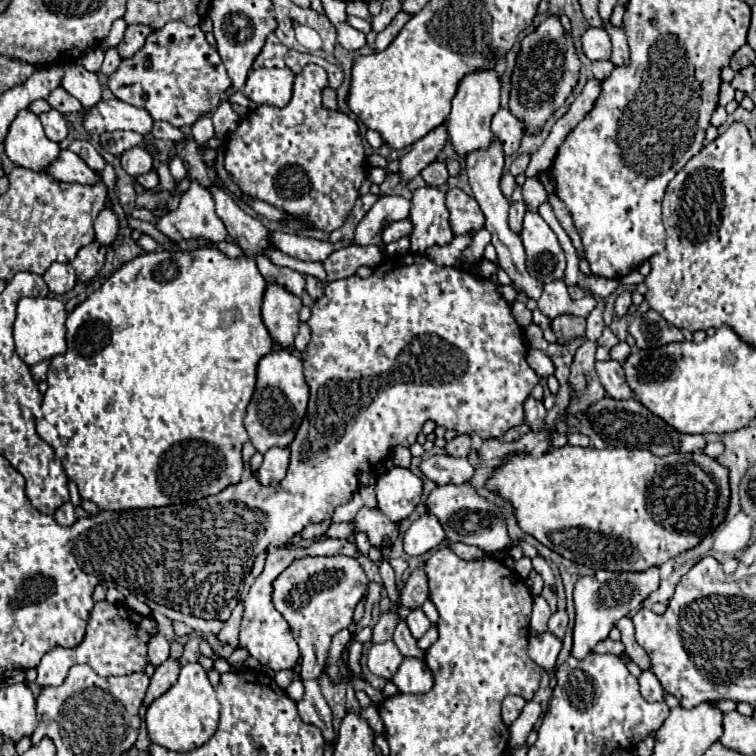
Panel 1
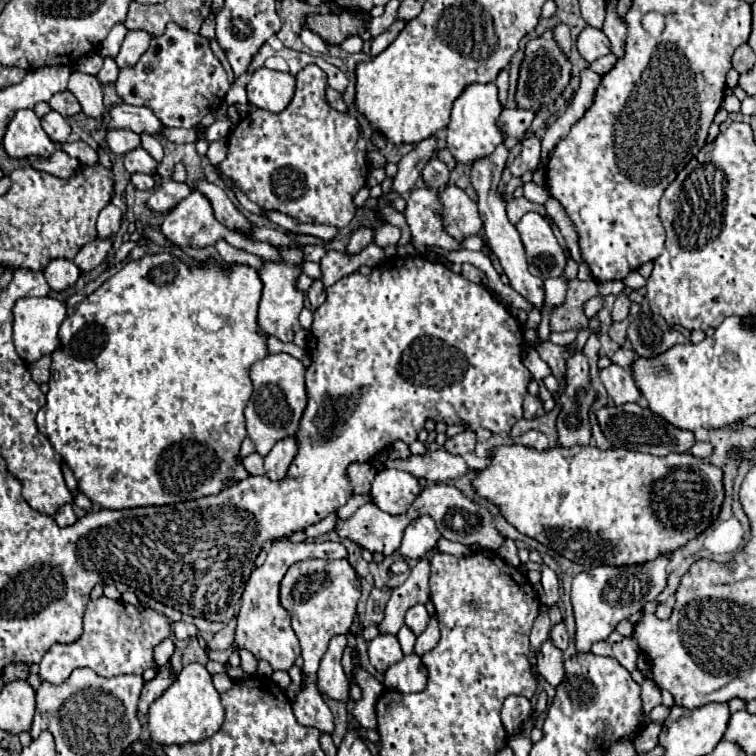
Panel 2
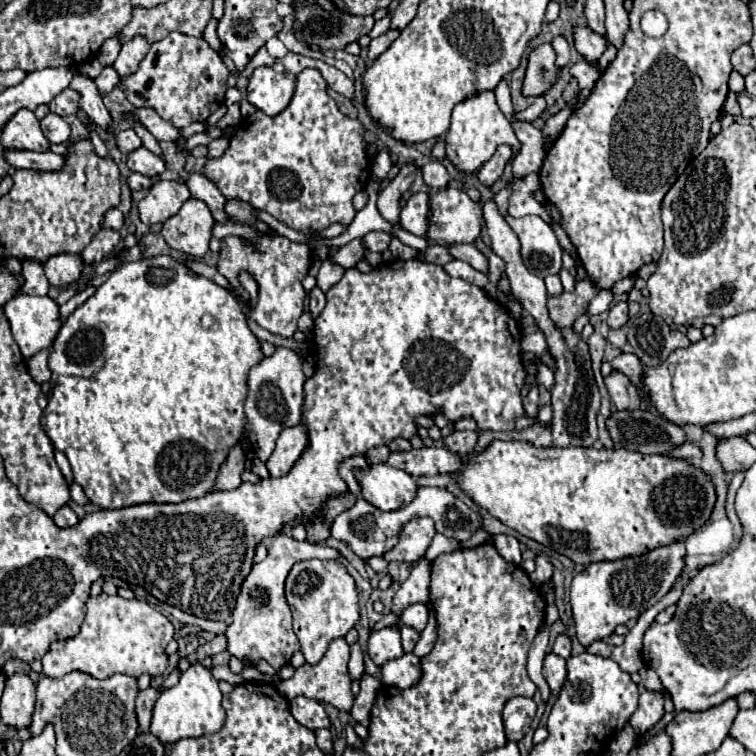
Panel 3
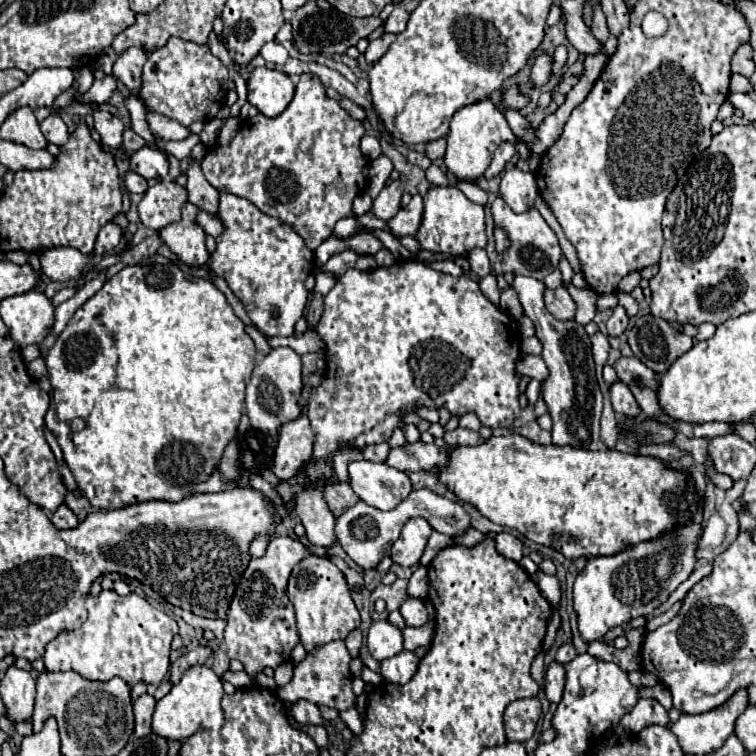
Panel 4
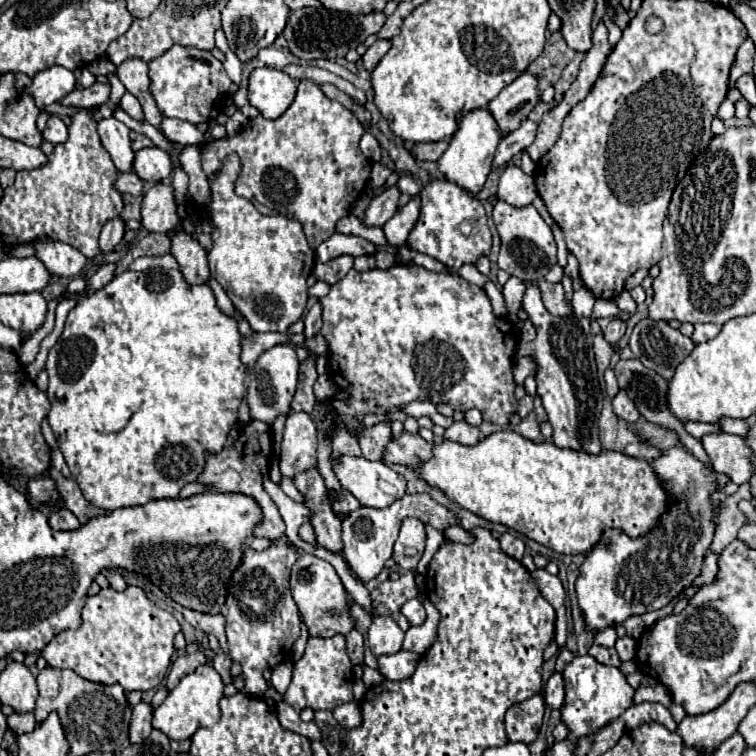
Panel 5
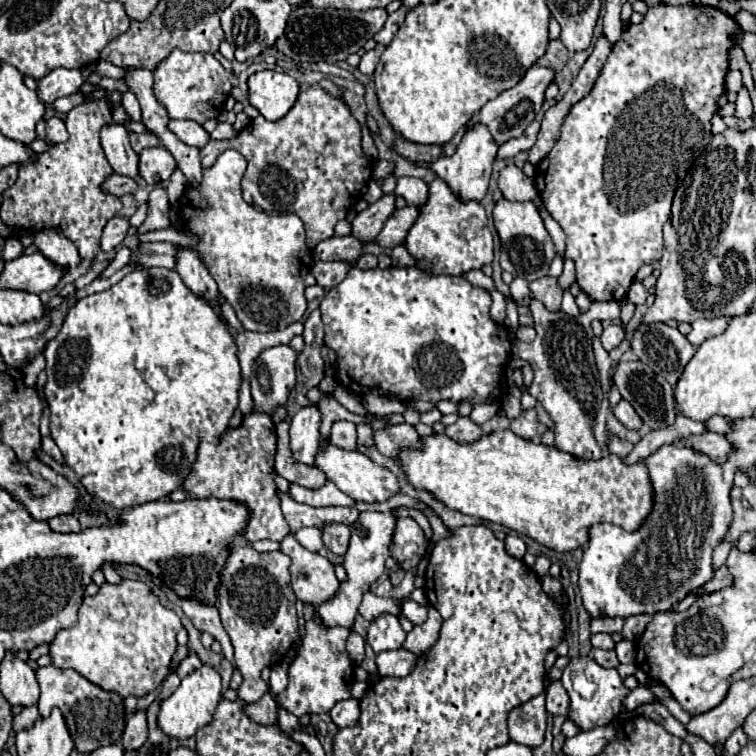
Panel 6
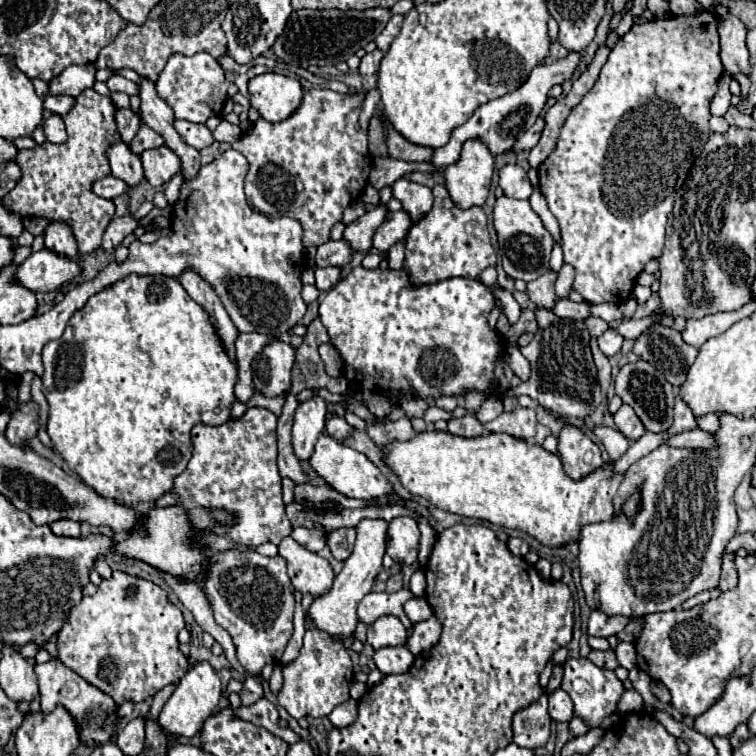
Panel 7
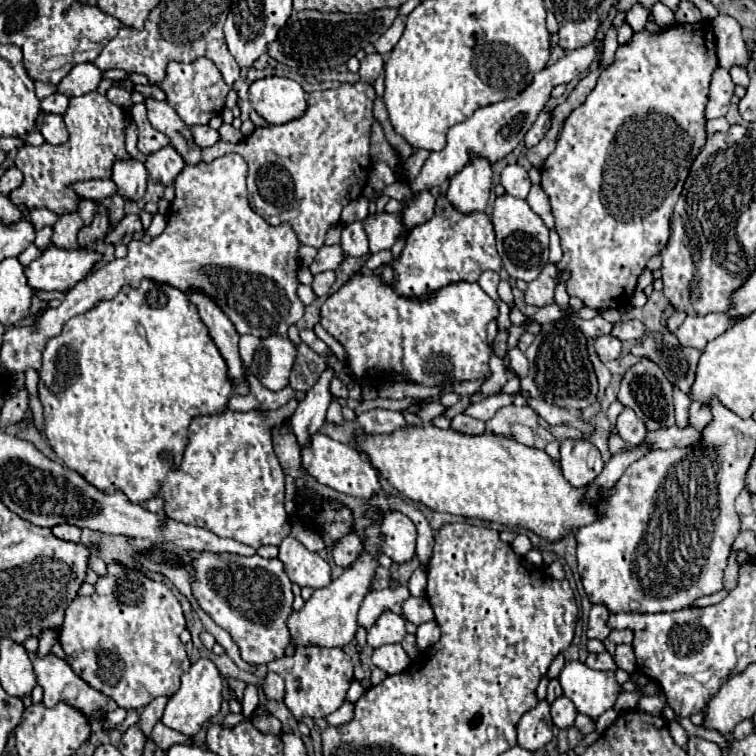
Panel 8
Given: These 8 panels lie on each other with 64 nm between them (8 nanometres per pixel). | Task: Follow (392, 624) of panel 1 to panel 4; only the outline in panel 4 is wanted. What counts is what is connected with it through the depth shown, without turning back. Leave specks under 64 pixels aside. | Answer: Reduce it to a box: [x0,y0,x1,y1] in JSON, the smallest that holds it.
[406,566,428,600]

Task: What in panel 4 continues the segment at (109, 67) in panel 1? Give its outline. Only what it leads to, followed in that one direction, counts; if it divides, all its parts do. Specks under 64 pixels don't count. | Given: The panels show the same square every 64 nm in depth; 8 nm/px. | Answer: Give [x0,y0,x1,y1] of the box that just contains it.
[78,74,118,104]

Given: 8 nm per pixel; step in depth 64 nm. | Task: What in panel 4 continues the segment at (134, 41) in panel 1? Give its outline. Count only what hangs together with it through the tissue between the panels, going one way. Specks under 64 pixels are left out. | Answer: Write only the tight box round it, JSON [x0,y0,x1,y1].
[114,46,148,94]

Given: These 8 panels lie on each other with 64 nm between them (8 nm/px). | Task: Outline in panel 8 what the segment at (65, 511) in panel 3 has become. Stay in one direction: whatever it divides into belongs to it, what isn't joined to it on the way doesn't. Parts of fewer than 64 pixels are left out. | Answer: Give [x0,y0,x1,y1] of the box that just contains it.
[52,524,80,542]

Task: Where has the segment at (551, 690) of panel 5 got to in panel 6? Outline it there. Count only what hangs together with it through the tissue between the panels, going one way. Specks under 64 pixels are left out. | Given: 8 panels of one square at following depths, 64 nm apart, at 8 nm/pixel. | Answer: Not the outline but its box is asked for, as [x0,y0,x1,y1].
[546,680,568,716]

